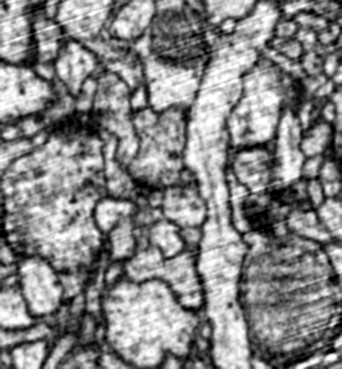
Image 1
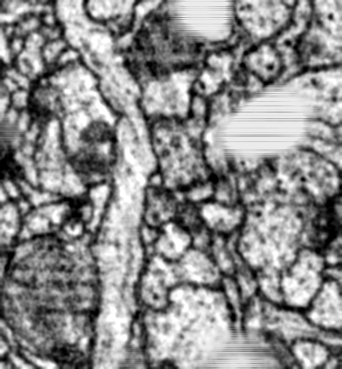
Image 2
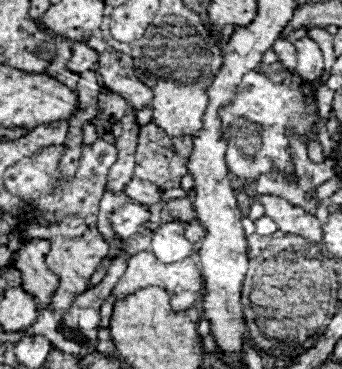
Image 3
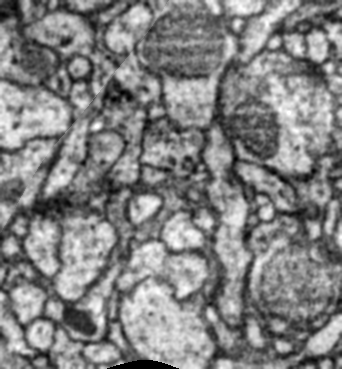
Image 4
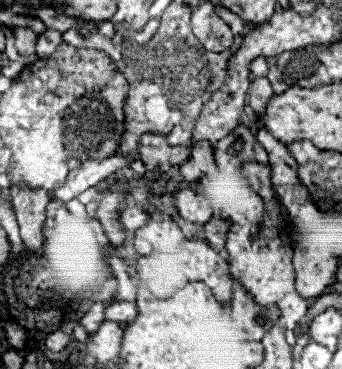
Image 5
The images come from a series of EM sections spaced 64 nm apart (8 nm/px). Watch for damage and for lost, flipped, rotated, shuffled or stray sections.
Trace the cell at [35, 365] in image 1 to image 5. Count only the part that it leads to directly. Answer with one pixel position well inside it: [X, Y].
[315, 358]

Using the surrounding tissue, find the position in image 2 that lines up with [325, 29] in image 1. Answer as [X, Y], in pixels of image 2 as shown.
[16, 29]

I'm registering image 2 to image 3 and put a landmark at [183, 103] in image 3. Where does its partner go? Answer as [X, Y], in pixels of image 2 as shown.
[158, 103]

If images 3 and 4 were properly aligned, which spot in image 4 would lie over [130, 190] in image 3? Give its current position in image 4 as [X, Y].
[138, 177]

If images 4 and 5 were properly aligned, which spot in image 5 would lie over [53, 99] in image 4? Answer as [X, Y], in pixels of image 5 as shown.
[287, 100]

